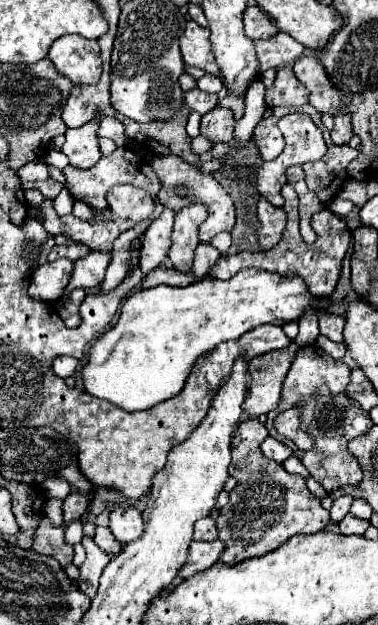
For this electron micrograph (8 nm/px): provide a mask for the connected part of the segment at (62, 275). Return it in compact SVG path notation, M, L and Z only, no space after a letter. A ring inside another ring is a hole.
M58 258L54 262L42 264L34 274L30 282L28 294L46 302L54 302L62 296L62 290L70 282L70 274L74 270L74 262L68 258Z

